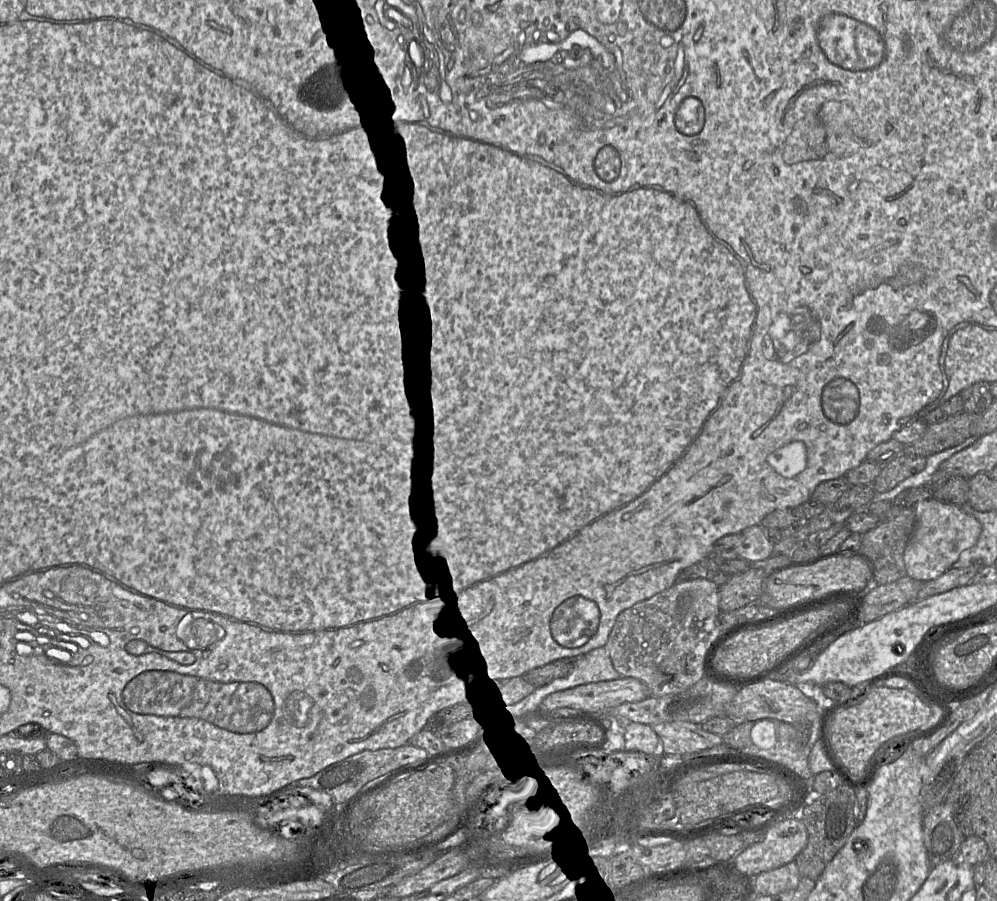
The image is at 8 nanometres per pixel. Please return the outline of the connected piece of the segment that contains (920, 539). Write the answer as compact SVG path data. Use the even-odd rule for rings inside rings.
M933 497L917 502L914 512L915 526L906 544L903 560L907 576L927 582L948 571L962 551L977 543L981 534L981 523L961 506L940 502Z

